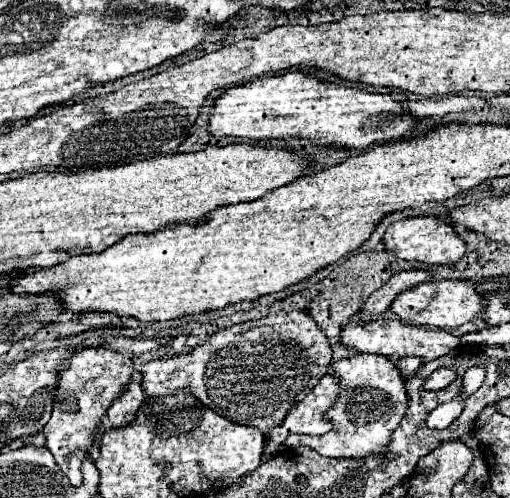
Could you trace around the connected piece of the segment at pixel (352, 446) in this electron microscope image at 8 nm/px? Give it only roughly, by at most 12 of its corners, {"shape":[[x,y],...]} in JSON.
{"shape":[[383,355],[333,363],[343,395],[319,437],[291,435],[337,459],[385,455],[409,407]]}

